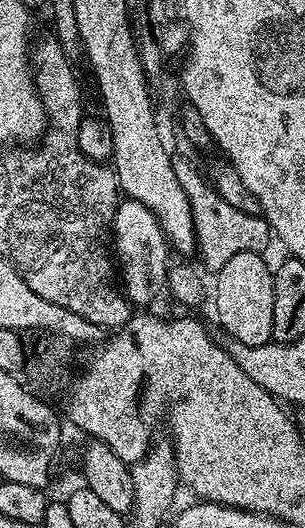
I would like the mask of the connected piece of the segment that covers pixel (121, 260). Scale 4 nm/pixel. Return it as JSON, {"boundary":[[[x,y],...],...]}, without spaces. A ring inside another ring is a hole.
{"boundary":[[[125,198],[118,201],[117,211],[111,227],[111,246],[115,251],[115,262],[119,267],[119,278],[123,283],[123,293],[137,308],[145,308],[157,293],[164,291],[171,265],[171,247],[165,238],[159,220],[139,200]]]}

